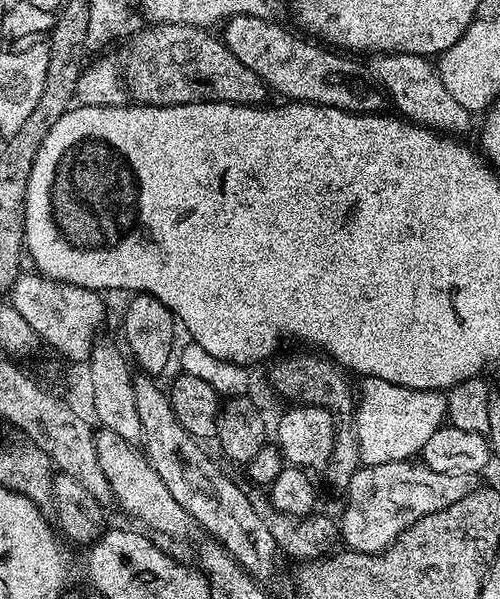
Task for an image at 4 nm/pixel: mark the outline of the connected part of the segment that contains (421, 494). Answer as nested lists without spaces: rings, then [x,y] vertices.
[[[415,460],[360,465],[357,476],[349,480],[349,488],[345,491],[347,507],[343,510],[343,518],[338,519],[342,541],[346,549],[366,554],[385,550],[402,530],[433,512],[449,508],[449,504],[457,504],[472,489],[473,482],[468,475],[433,472]]]

